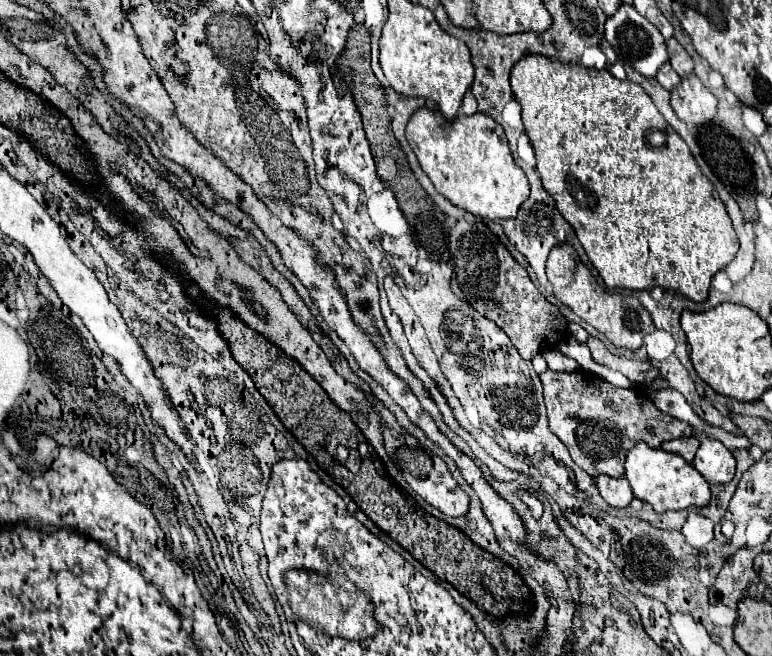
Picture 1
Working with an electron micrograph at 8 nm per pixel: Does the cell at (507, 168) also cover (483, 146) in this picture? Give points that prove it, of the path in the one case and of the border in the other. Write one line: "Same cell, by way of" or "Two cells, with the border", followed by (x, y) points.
Same cell, by way of (491, 148)

